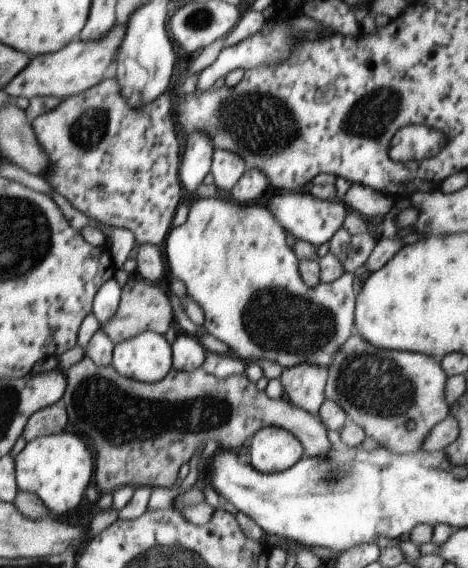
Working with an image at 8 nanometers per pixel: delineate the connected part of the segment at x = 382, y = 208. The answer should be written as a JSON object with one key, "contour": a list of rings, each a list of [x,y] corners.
{"contour":[[[353,184],[345,192],[341,200],[347,210],[355,211],[362,217],[382,217],[390,215],[393,208],[393,198],[372,188]]]}

